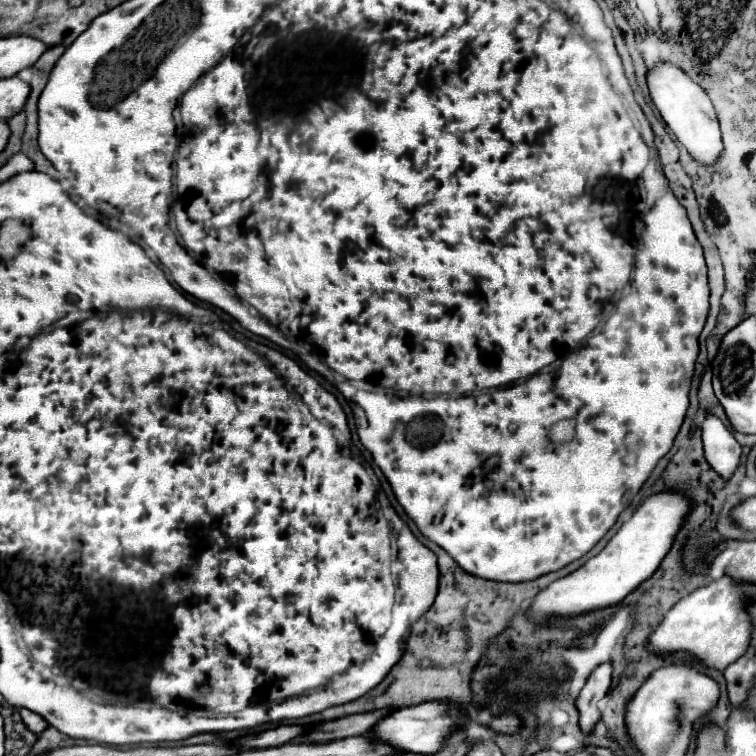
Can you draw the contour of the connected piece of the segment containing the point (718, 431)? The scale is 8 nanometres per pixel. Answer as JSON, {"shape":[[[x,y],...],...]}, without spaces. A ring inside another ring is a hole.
{"shape":[[[706,416],[702,424],[702,440],[706,462],[716,470],[716,474],[730,480],[740,464],[742,452],[732,432],[716,416]]]}

